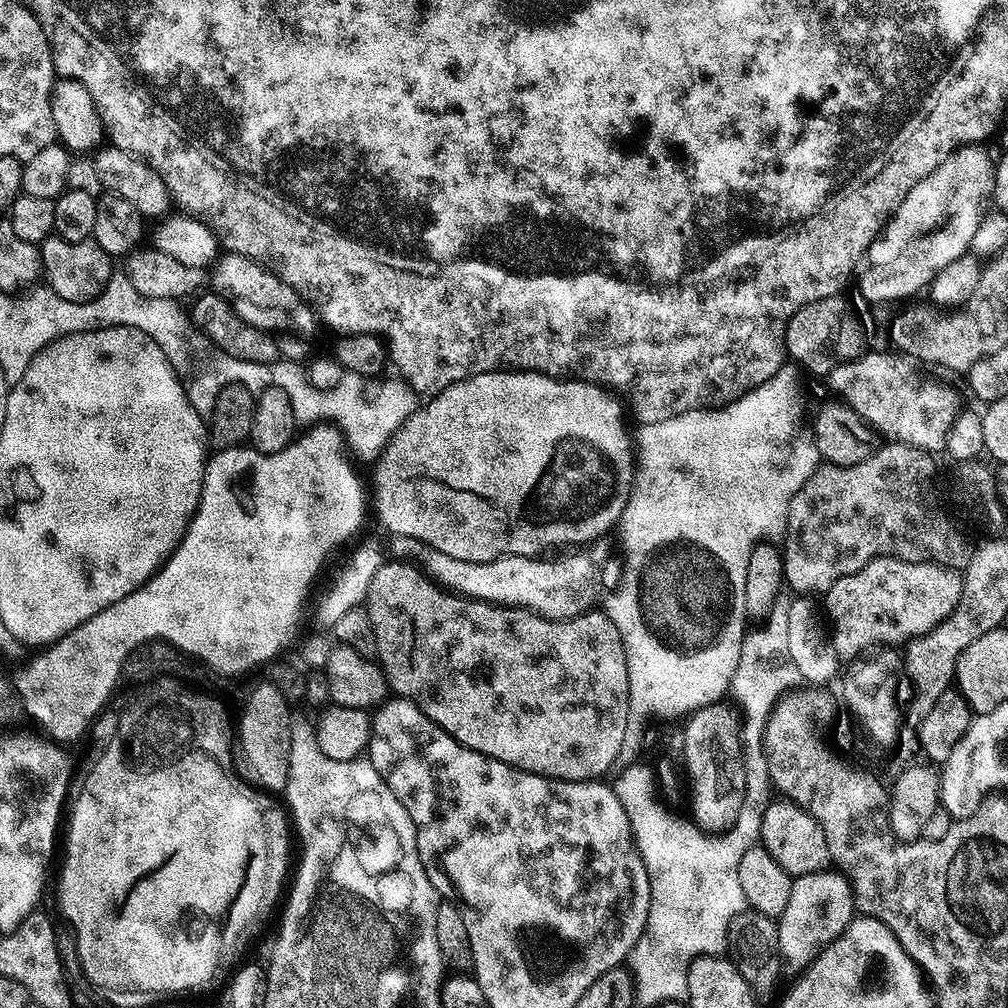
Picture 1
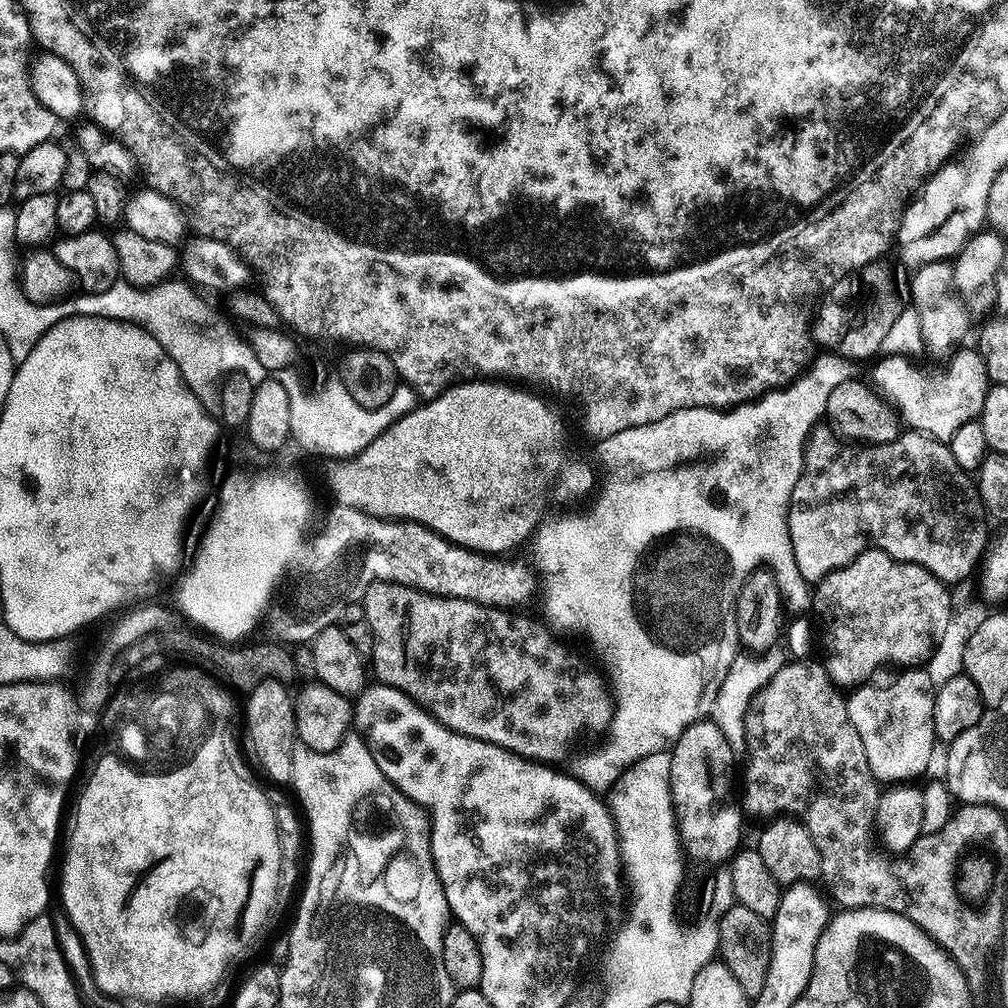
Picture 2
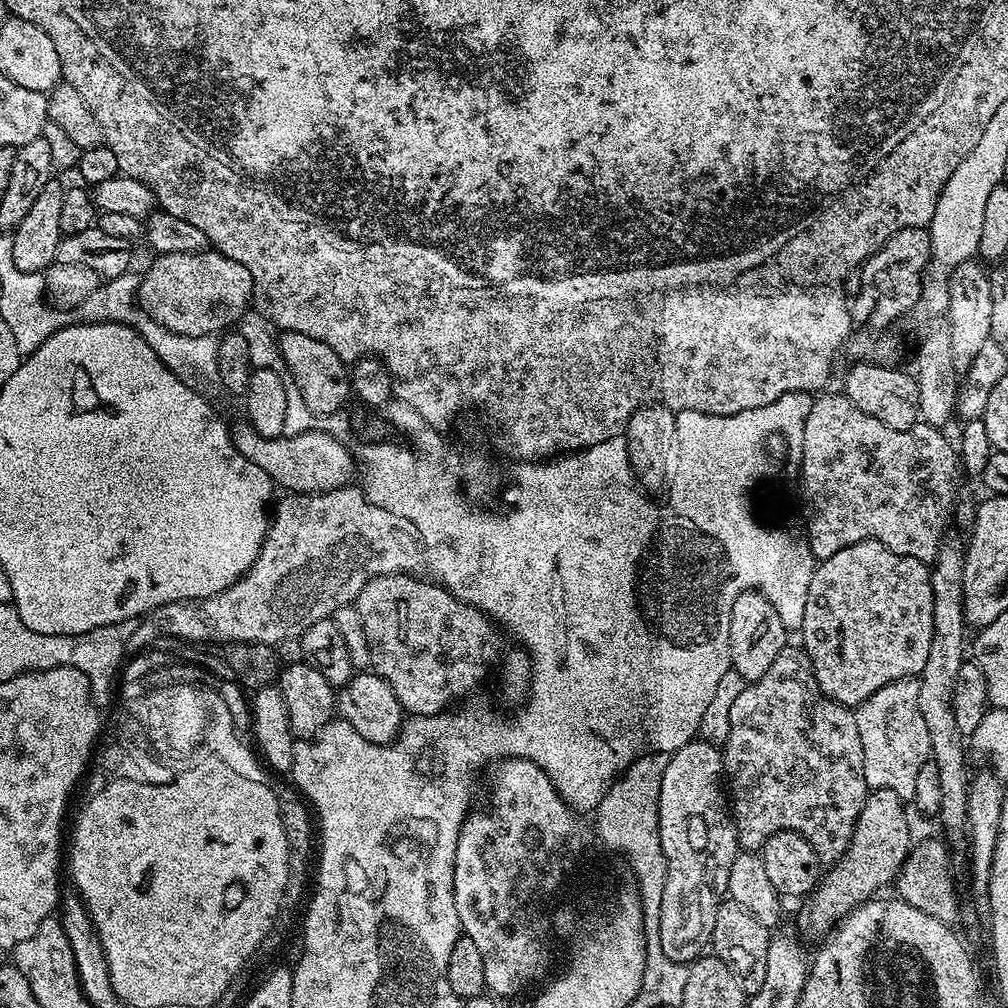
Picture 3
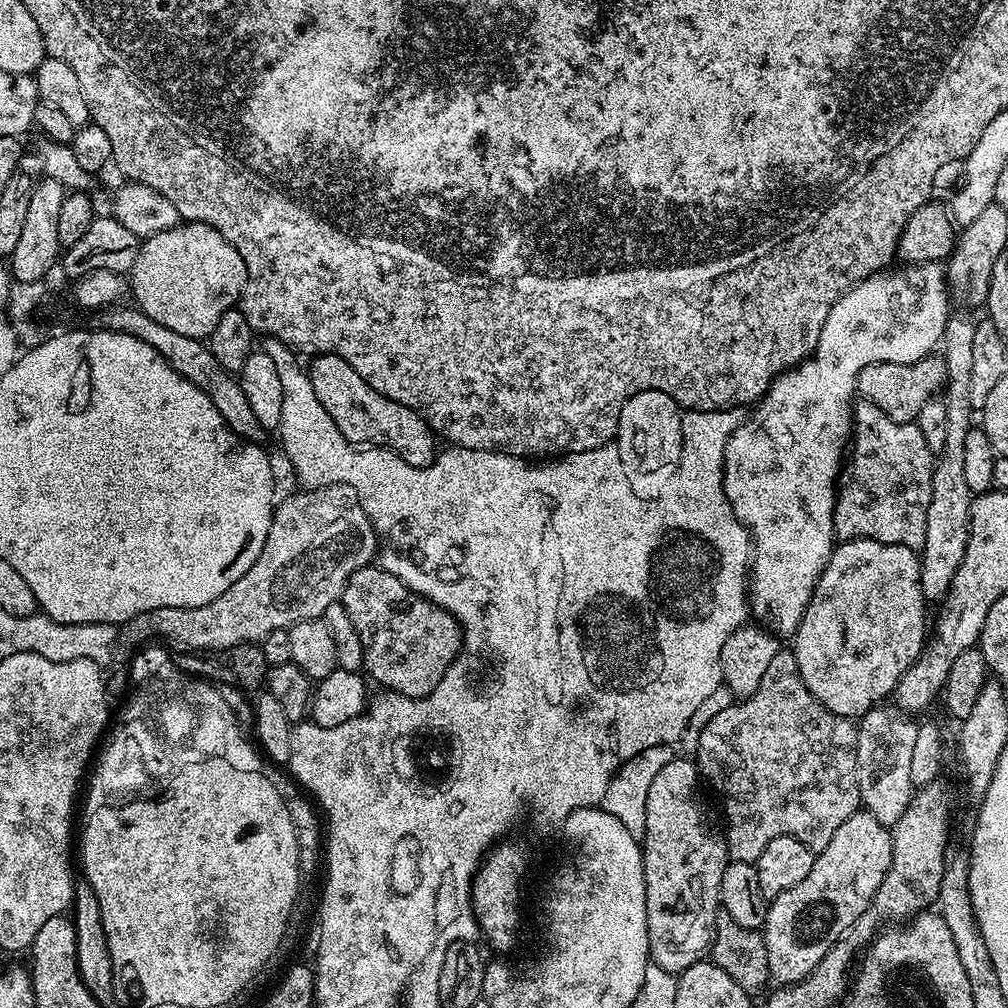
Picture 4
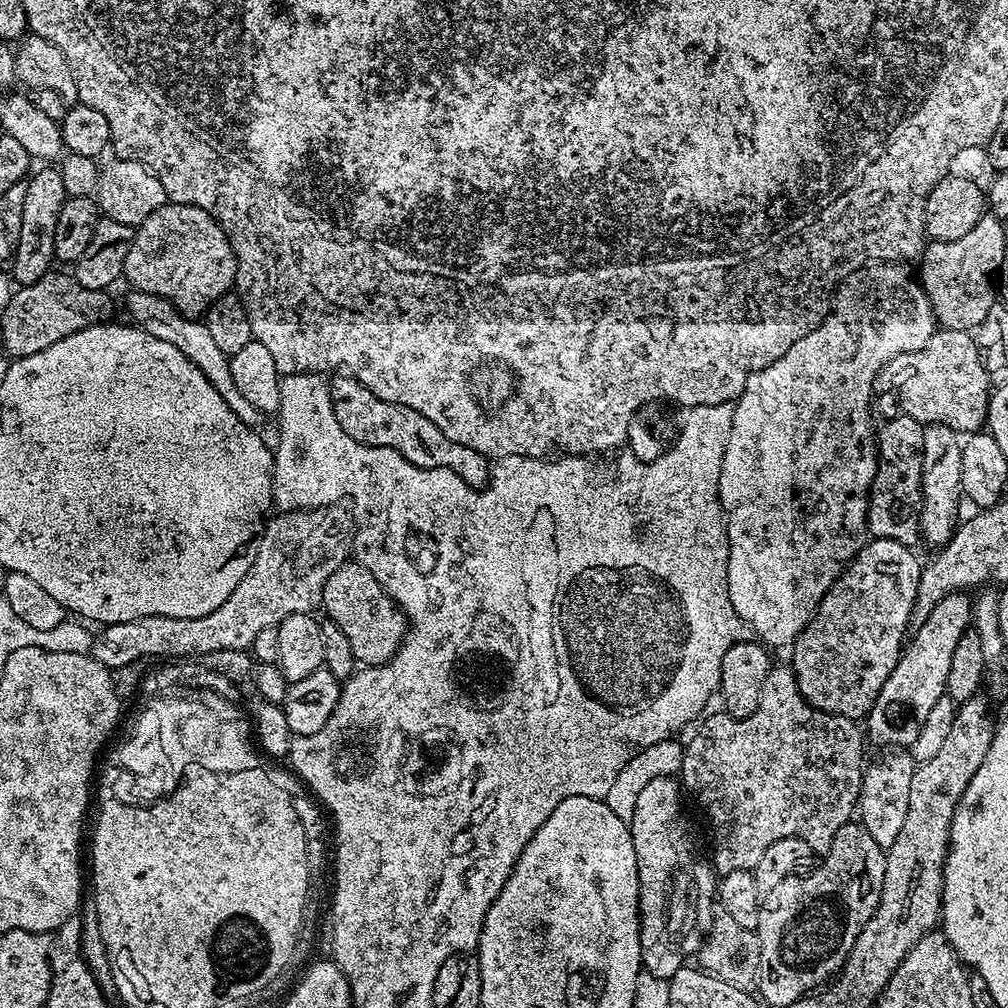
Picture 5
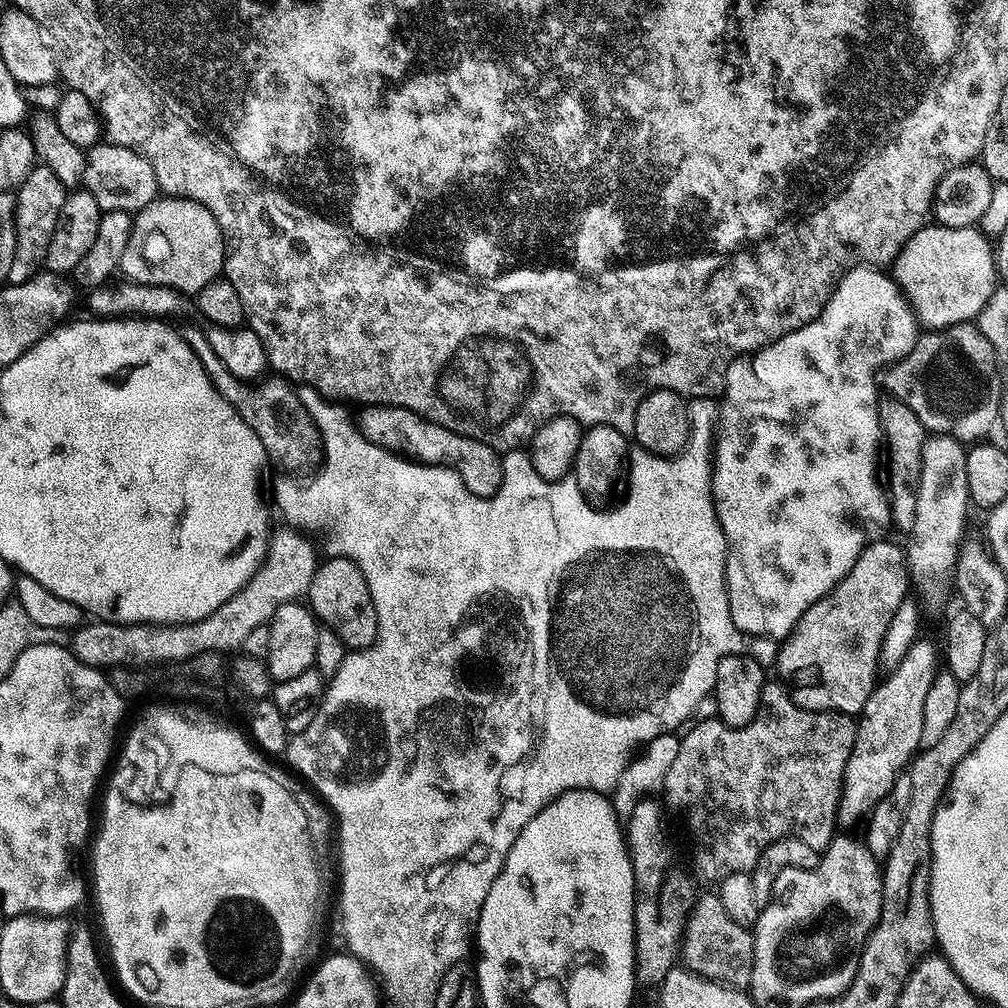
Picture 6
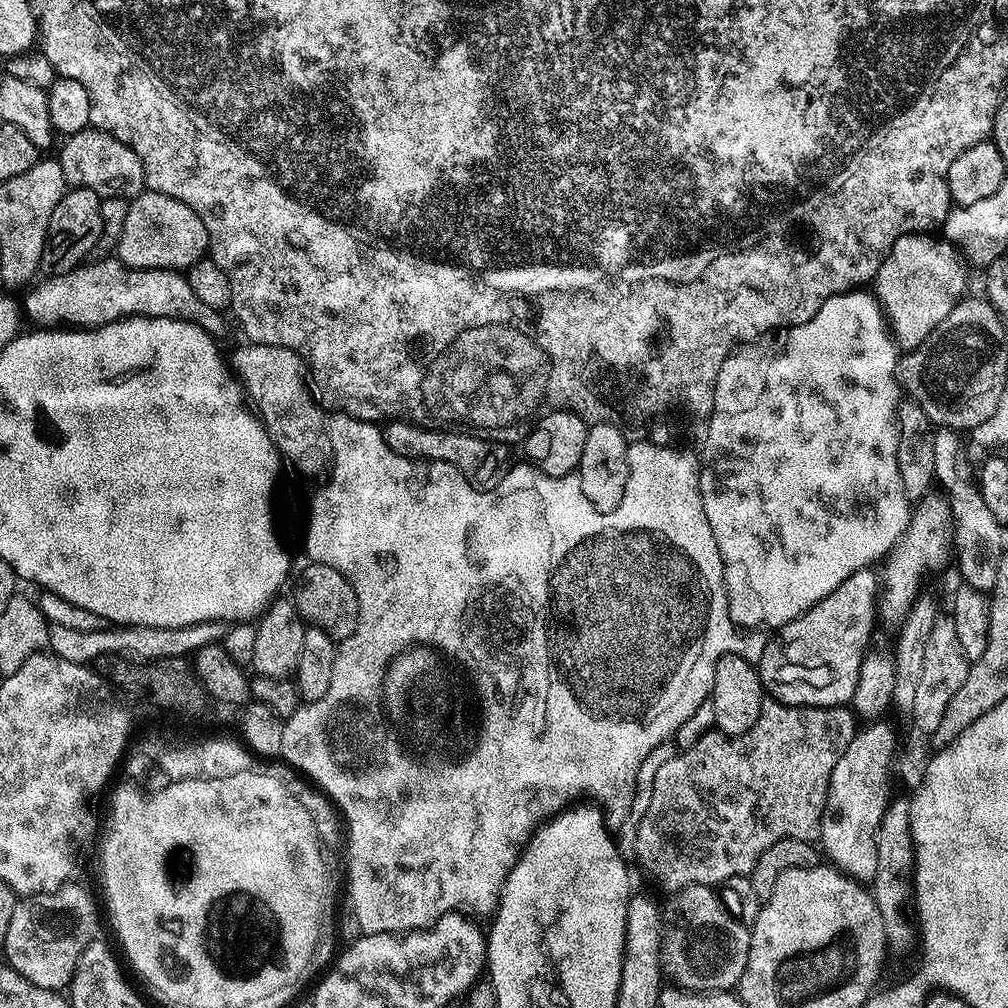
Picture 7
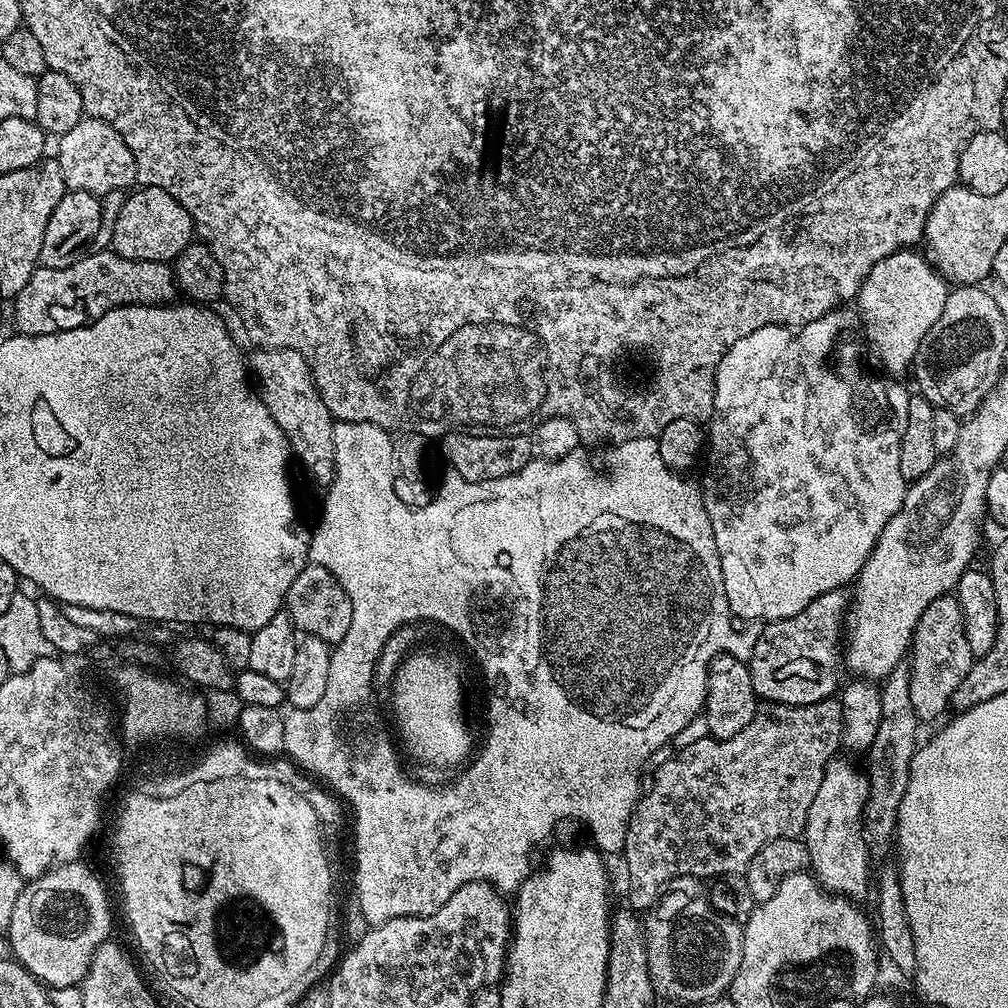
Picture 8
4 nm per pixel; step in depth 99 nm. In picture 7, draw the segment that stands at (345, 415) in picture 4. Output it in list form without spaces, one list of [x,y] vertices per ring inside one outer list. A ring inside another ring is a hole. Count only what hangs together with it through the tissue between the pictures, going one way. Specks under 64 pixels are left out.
[[[389,420],[383,425],[384,445],[396,456],[413,462],[441,460],[454,466],[466,477],[473,488],[487,490],[495,486],[501,471],[500,460],[508,456],[509,449],[497,446],[491,440],[469,436],[466,432],[450,432],[438,428],[422,428],[407,420]]]

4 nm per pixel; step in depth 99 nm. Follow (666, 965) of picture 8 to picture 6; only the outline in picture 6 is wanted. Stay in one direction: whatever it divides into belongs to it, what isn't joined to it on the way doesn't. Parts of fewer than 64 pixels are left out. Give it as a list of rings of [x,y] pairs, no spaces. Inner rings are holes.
[[[719,895],[704,896],[695,901],[692,911],[684,921],[684,932],[680,937],[678,956],[683,967],[695,976],[715,980],[729,988],[747,989],[752,983],[752,963],[754,962],[753,933],[742,927],[722,906]]]

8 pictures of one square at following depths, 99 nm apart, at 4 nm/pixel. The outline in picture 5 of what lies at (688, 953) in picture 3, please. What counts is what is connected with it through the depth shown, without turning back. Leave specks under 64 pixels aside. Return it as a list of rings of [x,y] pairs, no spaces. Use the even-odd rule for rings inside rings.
[[[676,776],[653,778],[638,793],[634,818],[630,821],[634,858],[638,858],[640,963],[643,971],[667,981],[686,964],[684,943],[700,916],[700,899],[704,896],[699,880],[714,876],[711,863],[696,853],[680,796],[682,785]]]

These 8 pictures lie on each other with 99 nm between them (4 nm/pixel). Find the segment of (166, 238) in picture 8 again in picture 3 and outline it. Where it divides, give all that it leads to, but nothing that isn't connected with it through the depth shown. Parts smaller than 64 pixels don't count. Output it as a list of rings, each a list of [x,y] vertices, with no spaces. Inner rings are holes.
[[[215,250],[165,252],[155,259],[148,273],[140,276],[138,289],[138,303],[154,322],[175,336],[210,336],[223,333],[245,319],[244,311],[254,300],[250,270],[246,266]]]

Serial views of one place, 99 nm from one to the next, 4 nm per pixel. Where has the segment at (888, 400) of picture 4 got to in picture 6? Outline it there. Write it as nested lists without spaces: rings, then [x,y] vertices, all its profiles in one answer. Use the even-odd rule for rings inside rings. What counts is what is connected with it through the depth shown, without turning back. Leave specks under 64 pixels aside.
[[[975,323],[951,324],[948,328],[928,330],[902,359],[885,367],[882,372],[882,388],[887,395],[896,396],[918,414],[922,426],[937,436],[953,436],[961,442],[980,442],[1000,418],[1000,368],[994,346],[986,342],[986,334]]]

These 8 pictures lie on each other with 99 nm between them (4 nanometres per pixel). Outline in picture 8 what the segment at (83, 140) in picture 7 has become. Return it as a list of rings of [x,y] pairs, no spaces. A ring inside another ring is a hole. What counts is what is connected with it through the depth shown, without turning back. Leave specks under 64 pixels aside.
[[[81,118],[70,130],[59,133],[58,140],[65,189],[102,197],[110,190],[128,190],[136,184],[134,154],[130,154],[130,146],[126,146],[120,132],[104,120]]]

